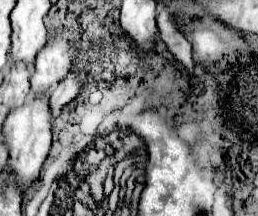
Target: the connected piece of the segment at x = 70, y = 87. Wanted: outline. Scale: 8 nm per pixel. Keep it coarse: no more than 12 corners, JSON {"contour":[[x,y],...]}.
{"contour":[[74,68],[56,86],[50,96],[54,116],[72,98],[78,96],[82,84]]}

